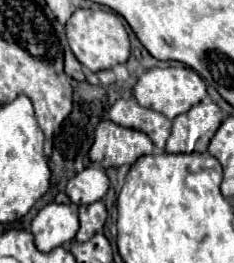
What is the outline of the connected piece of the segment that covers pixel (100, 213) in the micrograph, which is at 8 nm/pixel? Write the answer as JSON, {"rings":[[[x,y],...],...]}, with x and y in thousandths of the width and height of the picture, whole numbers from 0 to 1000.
{"rings":[[[444,764],[350,779],[342,787],[342,878],[325,894],[325,916],[376,916],[419,878],[436,878],[453,825],[462,825],[462,810],[444,787]]]}

